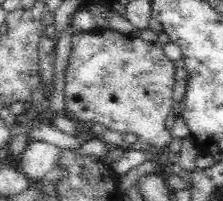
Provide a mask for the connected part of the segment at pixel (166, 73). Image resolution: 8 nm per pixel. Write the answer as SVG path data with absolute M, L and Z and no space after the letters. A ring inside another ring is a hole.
M75 30L73 37L73 53L69 57L68 67L65 71L65 87L64 87L64 100L65 107L64 112L66 112L70 117L79 117L83 121L92 121L92 123L101 123L106 129L111 131L118 131L120 134L133 133L137 136L137 139L145 141L151 144L154 151L158 151L165 146L169 146L171 140L173 139L170 134L171 129L165 127L165 120L171 111L171 106L174 103L172 96L175 81L175 65L171 60L169 60L165 54L163 54L163 45L157 42L148 42L139 38L136 34L122 34L116 30L98 30L93 32L81 32L80 30Z

